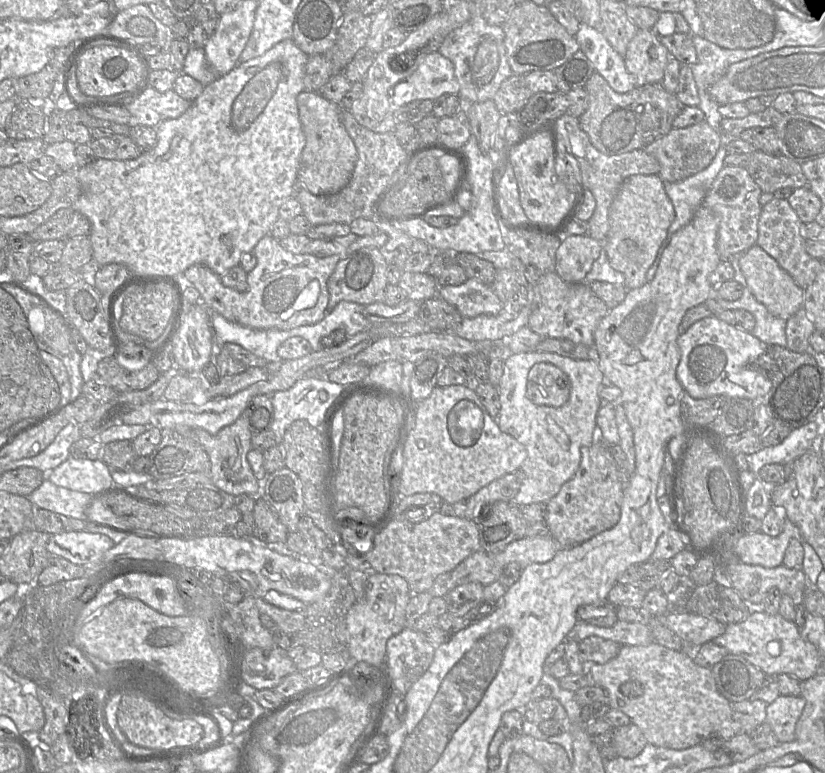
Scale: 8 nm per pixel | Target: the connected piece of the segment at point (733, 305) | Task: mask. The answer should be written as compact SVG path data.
M743 254L735 255L729 263L734 269L734 278L742 288L742 296L736 301L726 301L717 295L716 302L723 310L746 310L755 318L755 327L751 334L766 345L787 347L786 320L773 316L767 308L756 300L748 288L746 279L740 269L739 260Z

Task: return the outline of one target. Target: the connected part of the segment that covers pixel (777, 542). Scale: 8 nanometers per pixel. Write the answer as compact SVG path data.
M787 519L784 530L777 537L771 537L762 532L754 534L742 534L740 532L735 537L735 561L765 568L780 566L793 537L800 537L800 532Z

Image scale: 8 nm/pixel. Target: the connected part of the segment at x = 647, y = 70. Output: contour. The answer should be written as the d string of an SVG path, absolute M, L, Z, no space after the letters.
M638 29L624 56L626 69L635 77L636 87L662 83L669 59L667 48L652 29Z

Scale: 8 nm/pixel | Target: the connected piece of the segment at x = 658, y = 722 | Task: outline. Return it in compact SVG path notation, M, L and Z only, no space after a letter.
M654 641L640 646L624 645L617 656L605 664L587 665L586 673L591 684L607 691L610 707L626 714L642 731L647 743L654 746L684 750L708 739L730 739L742 733L740 723L733 718L731 703L717 690L711 669L695 664L686 651L670 650Z

